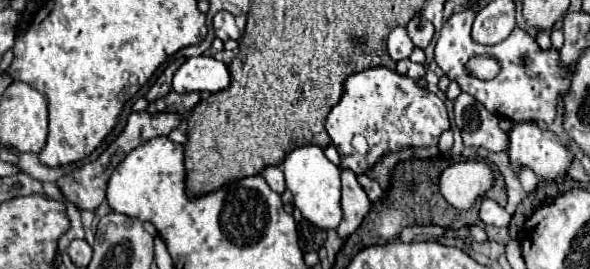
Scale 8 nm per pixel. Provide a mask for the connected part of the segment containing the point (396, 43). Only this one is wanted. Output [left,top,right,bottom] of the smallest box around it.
[387,26,415,62]

